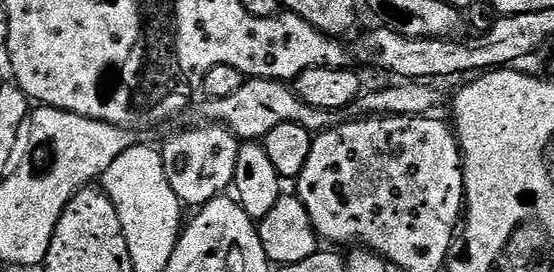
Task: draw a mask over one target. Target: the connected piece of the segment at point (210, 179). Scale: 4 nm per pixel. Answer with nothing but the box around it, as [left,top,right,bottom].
[161,124,240,208]

